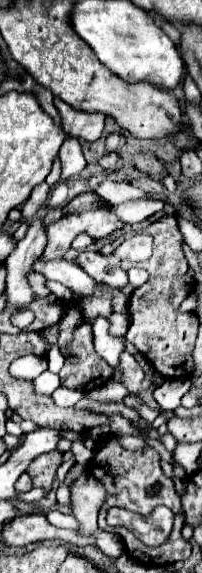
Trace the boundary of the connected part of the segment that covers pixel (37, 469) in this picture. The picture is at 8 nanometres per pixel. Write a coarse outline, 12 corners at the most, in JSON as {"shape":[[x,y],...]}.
{"shape":[[48,452],[30,464],[34,486],[50,490],[62,452]]}

